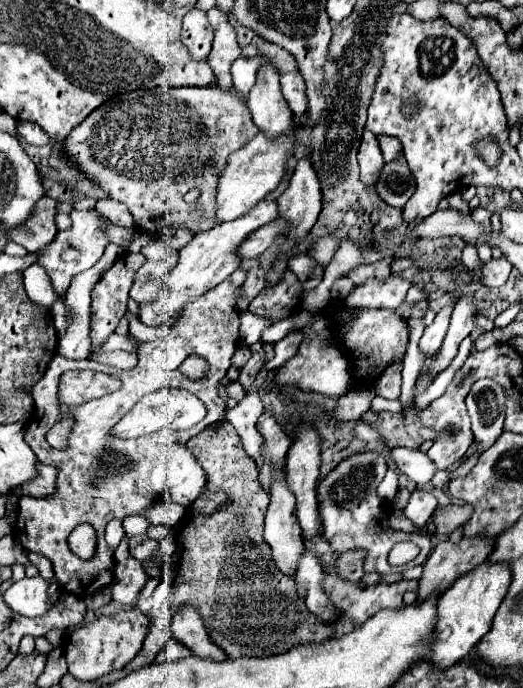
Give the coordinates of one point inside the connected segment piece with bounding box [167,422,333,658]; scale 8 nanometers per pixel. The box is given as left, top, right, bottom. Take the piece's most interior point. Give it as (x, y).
(226, 572)

